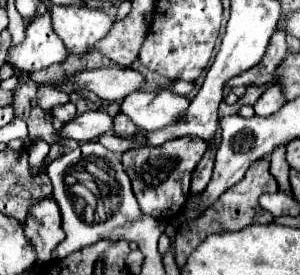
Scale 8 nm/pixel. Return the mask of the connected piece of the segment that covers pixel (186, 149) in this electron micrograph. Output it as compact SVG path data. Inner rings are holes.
M182 136L160 146L136 148L122 154L122 164L126 174L132 180L134 196L140 204L140 210L154 218L172 218L176 212L182 212L190 196L190 176L202 158L206 144L200 138Z

